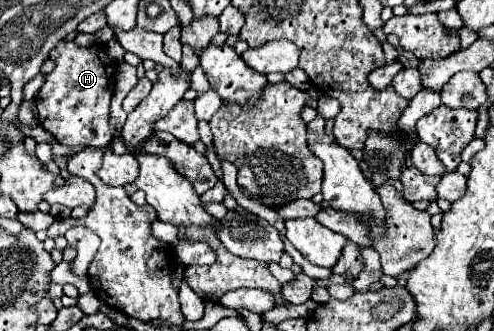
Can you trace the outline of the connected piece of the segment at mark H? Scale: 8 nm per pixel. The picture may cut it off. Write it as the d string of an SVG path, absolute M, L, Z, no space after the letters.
M60 41L50 51L50 59L56 63L56 67L46 75L46 81L34 99L40 125L62 145L104 149L112 141L108 119L116 71L114 61L106 53L106 47L80 47L74 41Z

